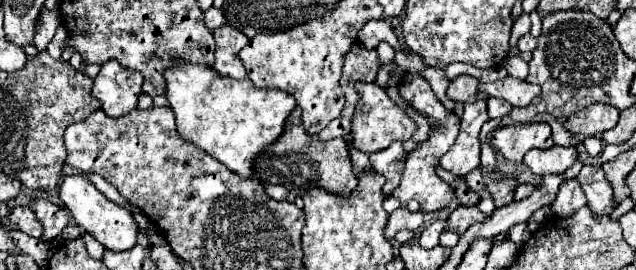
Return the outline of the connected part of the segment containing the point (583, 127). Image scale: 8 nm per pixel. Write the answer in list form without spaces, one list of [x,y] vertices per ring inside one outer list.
[[[590,104],[588,108],[580,110],[578,114],[566,118],[564,128],[572,134],[586,134],[586,136],[598,136],[598,132],[604,132],[608,128],[614,128],[618,122],[618,110],[606,104]]]

